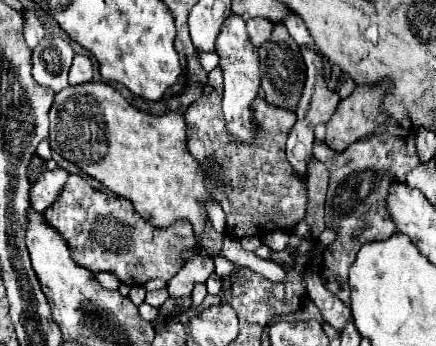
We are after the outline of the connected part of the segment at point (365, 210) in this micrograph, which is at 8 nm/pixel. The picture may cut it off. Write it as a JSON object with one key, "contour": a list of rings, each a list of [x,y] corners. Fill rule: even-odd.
{"contour":[[[393,121],[387,125],[383,133],[375,133],[367,141],[357,141],[343,153],[337,153],[327,145],[315,145],[313,153],[321,163],[325,163],[331,175],[327,203],[325,203],[325,223],[329,229],[337,231],[337,239],[325,251],[327,273],[323,283],[331,289],[335,297],[347,303],[349,267],[355,261],[359,247],[367,241],[387,239],[395,233],[395,223],[389,219],[389,211],[387,211],[387,195],[393,183],[405,181],[405,175],[419,165],[419,157],[415,149],[415,133],[399,129],[399,125]],[[355,229],[363,229],[361,237],[357,239],[353,237]]]}

